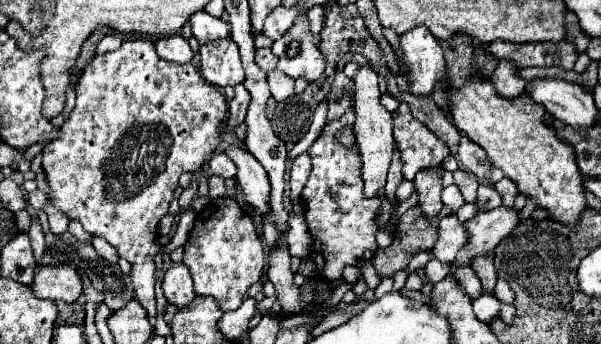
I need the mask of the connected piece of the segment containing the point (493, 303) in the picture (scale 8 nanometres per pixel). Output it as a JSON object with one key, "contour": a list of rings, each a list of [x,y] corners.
{"contour":[[[483,294],[475,300],[475,316],[477,320],[489,324],[491,320],[499,318],[499,312],[501,312],[501,304],[495,296],[489,296],[489,294]]]}

